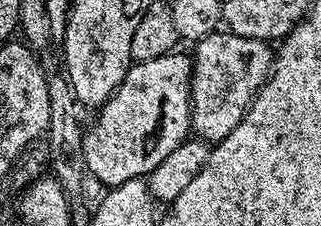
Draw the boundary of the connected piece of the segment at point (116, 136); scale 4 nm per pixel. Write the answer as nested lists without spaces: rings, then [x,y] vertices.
[[[171,52],[164,56],[156,56],[156,60],[134,62],[126,71],[124,80],[114,89],[114,94],[97,111],[98,119],[86,126],[82,135],[82,165],[85,173],[90,174],[98,182],[103,182],[103,187],[111,188],[124,184],[133,178],[145,179],[182,142],[187,141],[191,133],[190,125],[190,71],[192,62],[179,52]]]

